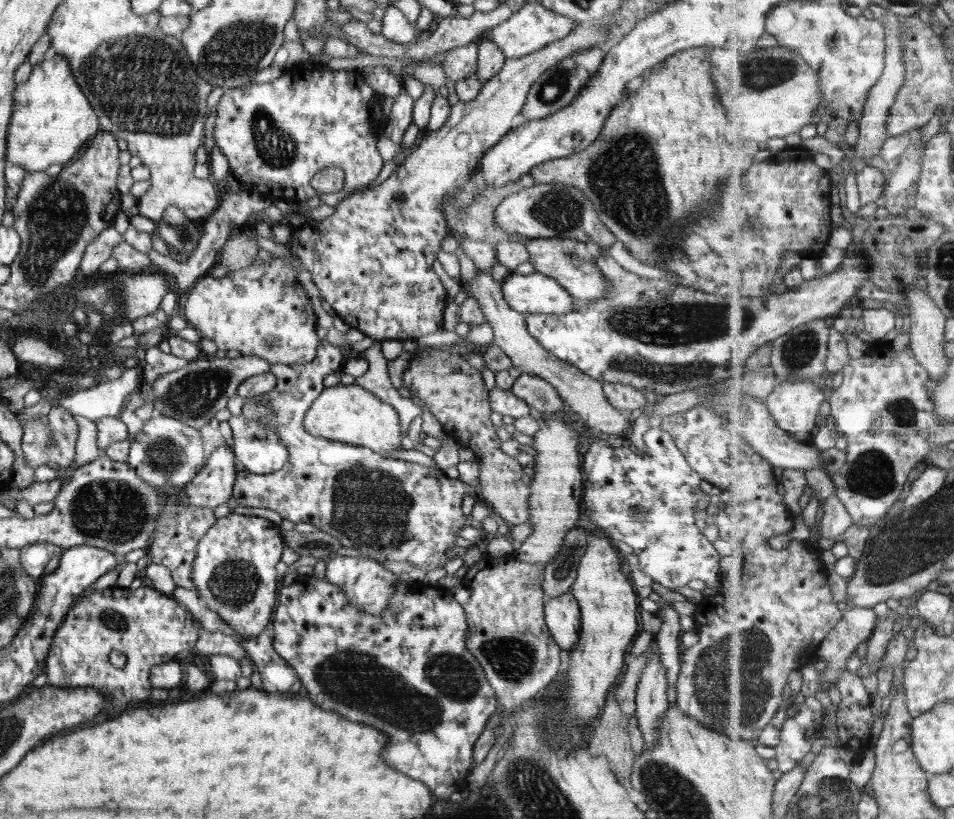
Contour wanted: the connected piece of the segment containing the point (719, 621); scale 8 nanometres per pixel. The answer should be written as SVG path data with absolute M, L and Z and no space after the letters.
M698 405L691 410L676 415L668 415L662 418L662 433L667 433L673 439L674 446L678 448L682 455L685 456L687 463L701 476L705 483L705 487L711 491L715 498L709 514L709 524L712 534L720 546L727 548L737 548L739 552L743 553L746 558L744 568L744 578L741 586L725 586L718 592L704 593L704 598L696 603L696 609L693 612L694 620L696 621L697 635L699 641L681 653L681 669L676 683L677 694L677 708L690 718L697 720L710 730L732 737L734 739L749 739L750 741L758 741L761 738L764 729L772 724L776 718L776 714L780 712L784 700L786 700L786 686L790 684L790 674L794 670L808 670L808 664L820 658L820 649L823 642L831 635L831 632L839 626L844 618L846 607L836 598L835 591L831 585L830 570L828 570L828 563L820 559L820 548L812 546L810 542L804 540L793 540L790 547L785 550L776 550L770 540L779 534L786 534L790 530L794 530L796 524L796 512L788 506L788 502L784 500L784 496L778 490L778 483L780 483L779 476L776 474L775 464L766 458L761 452L758 452L750 442L748 442L743 435L741 429L739 435L734 435L733 431L728 428L727 420L720 416L720 413Z

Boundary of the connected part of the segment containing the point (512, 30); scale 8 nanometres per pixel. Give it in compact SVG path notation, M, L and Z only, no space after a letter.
M526 2L520 10L508 17L508 20L496 25L484 38L496 43L500 47L500 52L506 56L506 60L514 60L537 52L551 42L568 36L577 25L574 19L550 11L540 2Z

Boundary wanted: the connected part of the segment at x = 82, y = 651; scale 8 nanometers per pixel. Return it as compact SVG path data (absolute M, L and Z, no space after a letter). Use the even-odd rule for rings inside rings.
M114 585L102 591L89 590L69 608L54 633L44 668L48 678L47 684L60 688L94 688L109 698L108 710L123 712L128 710L128 704L132 702L150 701L153 688L149 681L151 668L174 660L172 656L178 659L182 655L191 655L198 635L199 627L191 612L176 602L173 596L165 595L159 590L143 585L136 589ZM114 650L126 656L124 667L115 668L110 663L109 656Z

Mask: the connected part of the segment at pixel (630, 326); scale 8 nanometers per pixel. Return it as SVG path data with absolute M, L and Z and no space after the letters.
M861 243L860 249L854 249L854 247L850 245L846 248L846 263L844 263L844 266L842 266L838 272L834 272L833 274L820 273L816 279L810 280L809 282L806 281L800 286L790 289L790 291L785 294L774 293L770 296L752 298L748 296L714 296L714 294L704 294L704 292L686 288L685 286L669 284L667 281L649 280L646 277L640 277L632 272L626 271L619 263L616 263L612 257L598 254L595 250L594 262L596 262L596 268L600 268L600 272L604 274L604 280L606 280L606 286L608 286L608 289L606 289L606 297L594 301L592 304L586 304L586 306L580 307L578 310L569 312L566 315L528 315L526 316L526 329L528 329L528 333L530 333L536 341L539 341L540 345L548 350L548 352L556 356L556 358L570 363L593 379L599 380L602 383L609 382L632 385L637 389L648 389L650 392L656 392L656 394L662 396L675 394L676 392L686 392L692 388L703 388L704 386L710 386L712 383L722 382L722 380L733 379L734 377L744 377L745 373L749 370L749 359L760 347L773 343L781 337L787 336L793 329L798 329L800 326L812 323L814 320L829 320L835 317L839 312L847 308L852 298L858 297L860 288L865 285L868 280L873 280L872 272L875 271L872 269L872 261L868 261L864 244Z

